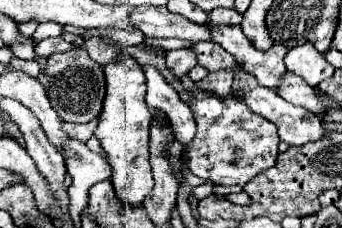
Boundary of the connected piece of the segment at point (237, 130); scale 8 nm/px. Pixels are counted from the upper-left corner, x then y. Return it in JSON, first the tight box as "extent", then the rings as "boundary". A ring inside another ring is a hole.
{"extent":[185,88,279,186],"boundary":[[[195,88],[193,100],[189,102],[195,122],[197,122],[197,134],[193,142],[187,146],[185,154],[189,158],[187,166],[189,170],[199,178],[209,178],[213,184],[221,186],[243,186],[247,184],[255,174],[269,170],[275,164],[275,158],[279,154],[279,136],[275,130],[275,124],[265,120],[263,116],[253,114],[239,102],[239,98],[229,96],[227,100],[219,100],[213,94],[197,92]],[[217,178],[233,178],[233,180],[217,180]]]}

